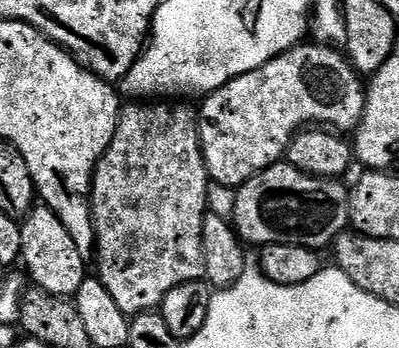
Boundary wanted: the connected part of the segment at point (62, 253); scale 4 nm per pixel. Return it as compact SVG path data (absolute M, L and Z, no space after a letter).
M37 205L25 216L21 223L21 232L23 249L20 262L25 263L26 269L29 270L27 275L32 286L58 297L76 296L79 285L83 285L87 277L87 271L85 271L87 259L79 253L79 249L75 249L75 241L71 241L71 233L63 229L63 221L55 217L50 207Z

